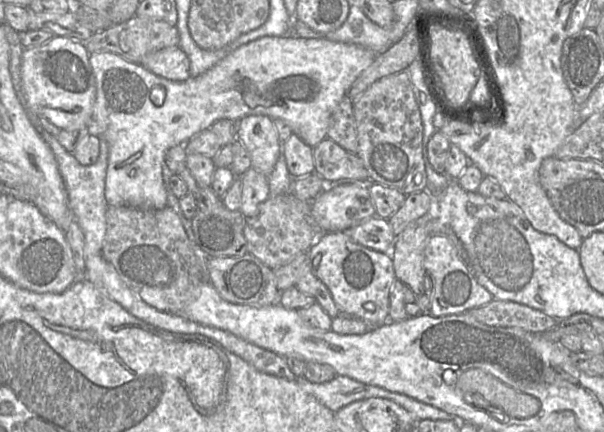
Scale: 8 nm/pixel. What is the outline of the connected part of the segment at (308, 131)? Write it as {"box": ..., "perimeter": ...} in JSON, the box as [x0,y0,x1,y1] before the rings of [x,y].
{"box":[89,35,376,210],"perimeter":[[[284,35],[281,37],[265,36],[250,41],[235,49],[212,68],[197,77],[189,77],[184,81],[171,81],[160,77],[140,63],[133,63],[125,60],[121,56],[112,52],[95,52],[89,56],[89,62],[96,81],[96,100],[92,114],[92,127],[95,135],[103,137],[108,143],[108,166],[105,179],[105,198],[109,206],[131,206],[146,210],[160,210],[167,206],[167,190],[163,179],[163,167],[167,151],[177,145],[185,145],[194,135],[210,128],[214,122],[220,119],[229,119],[234,122],[249,115],[265,115],[272,119],[280,118],[284,120],[292,129],[293,133],[299,136],[306,144],[312,148],[327,138],[330,118],[335,108],[348,90],[374,61],[376,54],[369,49],[356,44],[334,42],[325,38],[302,38],[294,35]]]}

